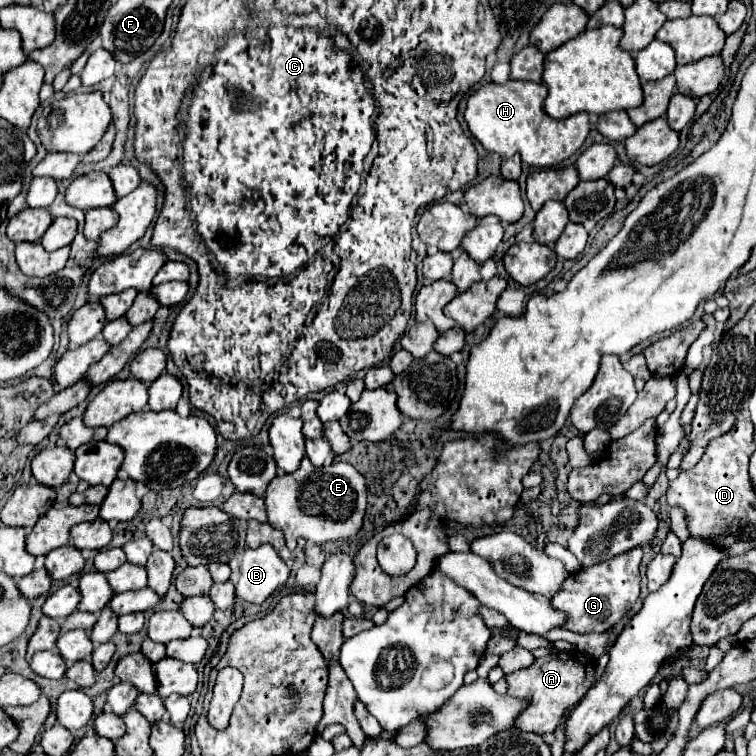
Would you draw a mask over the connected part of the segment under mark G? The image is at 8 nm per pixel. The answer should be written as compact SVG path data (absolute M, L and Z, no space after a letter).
M634 548L614 560L606 560L606 564L596 564L594 568L582 568L580 572L570 574L562 584L562 592L552 598L554 608L570 612L570 624L566 624L566 628L580 634L604 632L620 622L640 596L640 560L642 548Z

